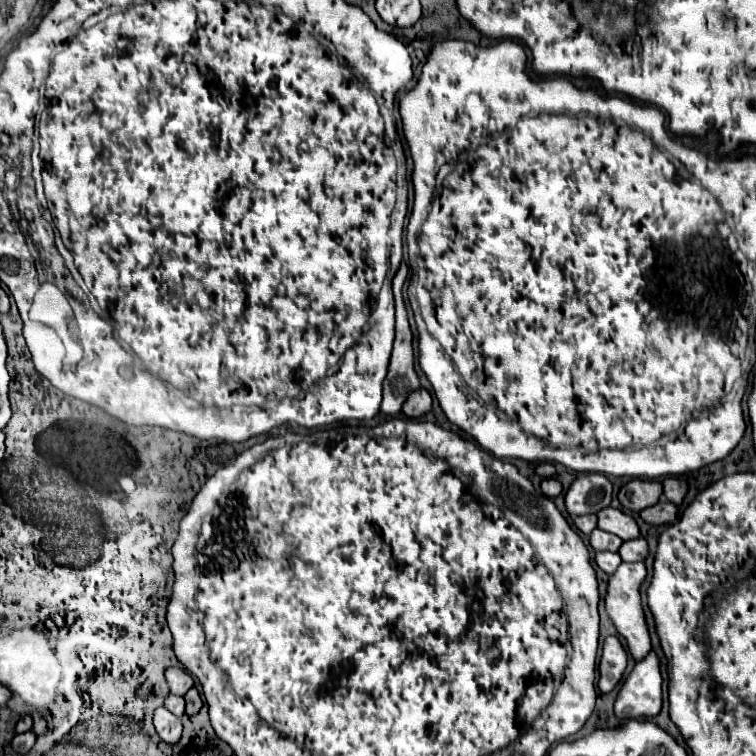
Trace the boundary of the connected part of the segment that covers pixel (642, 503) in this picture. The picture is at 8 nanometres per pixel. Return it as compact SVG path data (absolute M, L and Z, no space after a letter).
M631 480L619 490L617 498L623 508L641 512L643 508L657 504L661 494L663 494L661 482L657 482L657 480Z

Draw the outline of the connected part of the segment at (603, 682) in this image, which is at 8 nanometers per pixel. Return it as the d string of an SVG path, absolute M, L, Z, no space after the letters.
M617 636L605 638L601 662L599 662L599 682L597 682L599 692L603 692L603 694L611 692L617 686L617 682L621 680L625 666L627 666L627 652L625 652L623 644L619 642L619 638Z

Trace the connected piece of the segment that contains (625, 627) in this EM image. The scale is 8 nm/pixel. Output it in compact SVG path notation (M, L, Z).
M623 562L609 576L609 586L607 586L607 596L605 596L605 612L609 614L617 632L627 640L627 650L635 658L635 662L643 660L651 650L651 640L649 640L649 632L647 632L643 608L641 608L641 596L639 596L639 586L645 580L645 576L647 576L647 570L643 562L635 562L635 564Z

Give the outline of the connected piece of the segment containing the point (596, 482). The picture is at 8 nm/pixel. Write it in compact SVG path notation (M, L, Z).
M581 474L565 494L565 508L571 516L597 514L611 502L611 482L603 474Z

